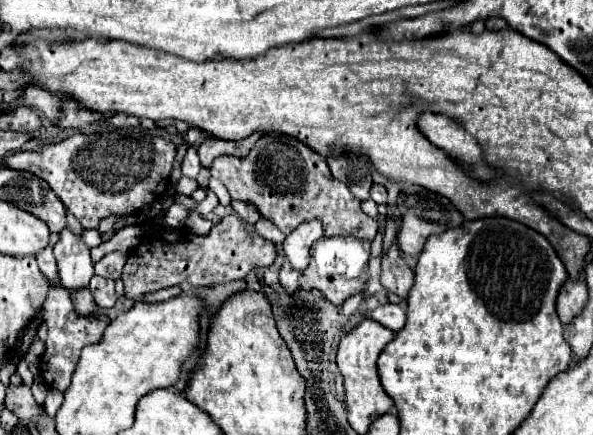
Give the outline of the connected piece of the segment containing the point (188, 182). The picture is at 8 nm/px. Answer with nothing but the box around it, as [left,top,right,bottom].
[175,177,197,195]

